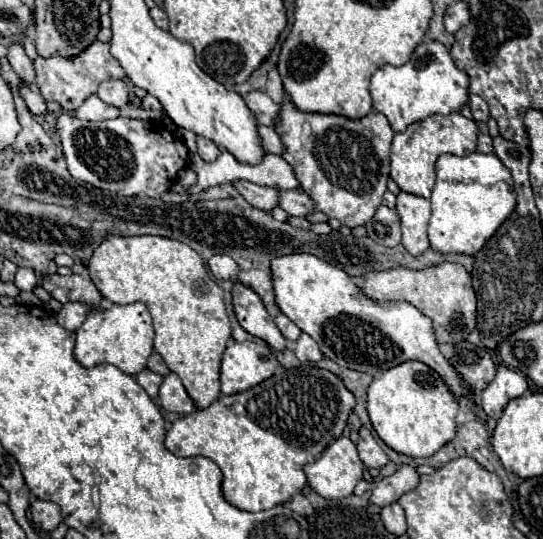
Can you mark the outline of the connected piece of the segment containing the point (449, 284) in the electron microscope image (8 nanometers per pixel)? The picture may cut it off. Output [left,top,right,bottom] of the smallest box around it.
[360,262,476,344]

